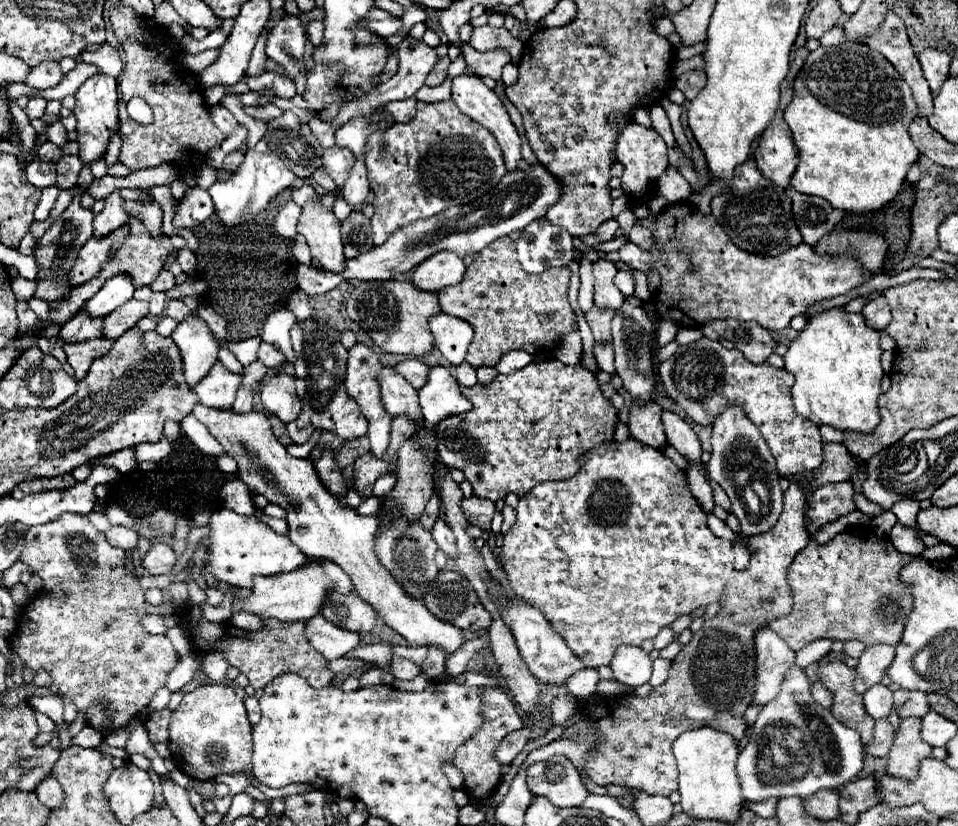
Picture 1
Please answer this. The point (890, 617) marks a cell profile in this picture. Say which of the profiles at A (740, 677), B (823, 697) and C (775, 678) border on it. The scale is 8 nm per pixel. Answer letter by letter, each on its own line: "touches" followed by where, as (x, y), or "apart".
A: touches (789, 585)
B: apart
C: touches (782, 639)

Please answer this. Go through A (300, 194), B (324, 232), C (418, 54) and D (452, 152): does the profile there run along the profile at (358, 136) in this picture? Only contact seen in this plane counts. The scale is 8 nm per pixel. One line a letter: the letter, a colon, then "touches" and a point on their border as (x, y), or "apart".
A: apart
B: apart
C: touches (351, 119)
D: touches (371, 133)

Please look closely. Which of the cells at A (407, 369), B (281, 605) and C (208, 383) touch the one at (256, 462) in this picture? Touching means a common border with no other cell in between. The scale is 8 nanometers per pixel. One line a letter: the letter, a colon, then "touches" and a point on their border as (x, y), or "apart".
A: apart
B: touches (340, 567)
C: touches (215, 407)

